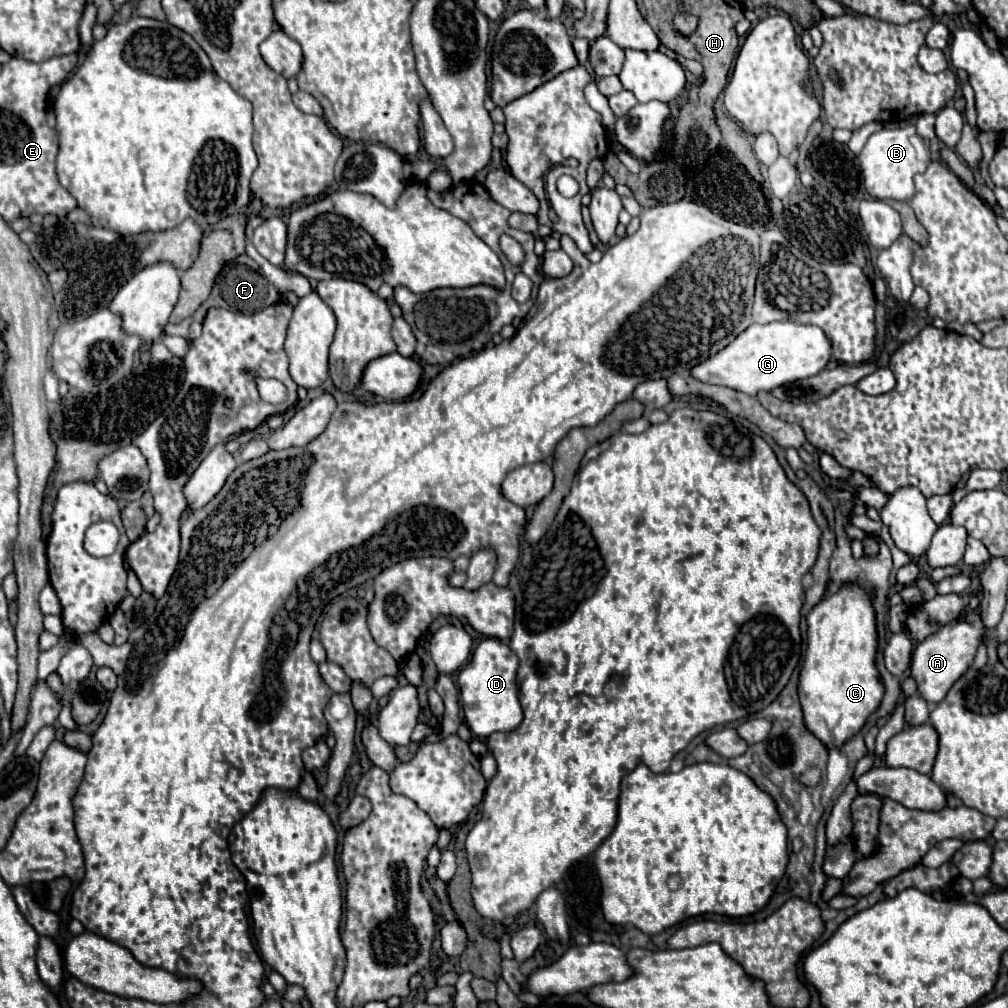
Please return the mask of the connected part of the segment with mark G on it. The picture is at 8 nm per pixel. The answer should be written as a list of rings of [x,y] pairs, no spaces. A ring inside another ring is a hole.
[[[773,321],[773,323],[765,323],[765,325],[753,323],[723,351],[709,357],[705,363],[693,367],[691,375],[703,383],[725,385],[725,387],[731,387],[735,391],[743,391],[743,393],[755,397],[759,389],[771,391],[773,387],[779,387],[783,383],[791,383],[797,379],[807,379],[811,375],[817,375],[819,371],[825,369],[825,365],[831,361],[831,357],[833,357],[833,347],[829,343],[829,337],[817,325],[801,325],[801,323],[793,323],[793,321]]]

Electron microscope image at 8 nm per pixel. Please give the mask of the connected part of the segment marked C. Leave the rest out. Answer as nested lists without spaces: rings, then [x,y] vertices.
[[[845,585],[837,589],[833,595],[823,597],[823,601],[807,615],[807,655],[799,675],[799,701],[805,727],[809,727],[809,731],[813,731],[813,735],[817,735],[817,739],[821,739],[827,749],[837,749],[855,733],[859,733],[867,717],[879,707],[883,699],[883,681],[873,663],[875,649],[877,631],[871,593],[861,591],[861,587]]]

